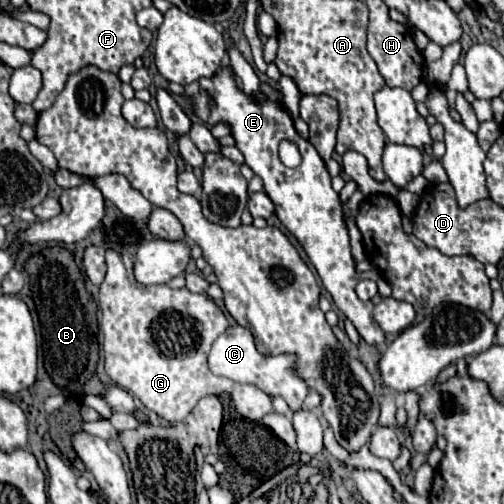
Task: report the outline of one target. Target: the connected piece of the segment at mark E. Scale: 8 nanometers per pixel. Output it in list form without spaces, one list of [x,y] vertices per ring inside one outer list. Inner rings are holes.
[[[222,66],[212,76],[212,88],[216,90],[216,106],[212,112],[204,112],[204,98],[200,82],[194,82],[192,86],[186,86],[184,96],[194,98],[194,114],[202,116],[206,124],[228,124],[230,134],[236,140],[236,148],[244,154],[246,164],[252,164],[252,172],[258,174],[264,180],[264,192],[270,196],[270,200],[276,204],[276,216],[278,220],[294,234],[294,238],[300,242],[304,252],[308,254],[310,262],[314,264],[324,288],[330,292],[334,304],[346,314],[346,318],[356,326],[360,336],[368,344],[384,344],[384,332],[378,328],[378,324],[372,320],[370,304],[362,302],[354,286],[358,284],[358,274],[354,270],[354,258],[350,252],[348,242],[348,230],[344,224],[344,212],[338,194],[334,192],[330,184],[330,174],[324,166],[324,160],[316,152],[316,148],[304,140],[292,122],[292,116],[282,104],[282,94],[274,90],[270,84],[260,82],[260,92],[264,94],[264,100],[258,100],[254,96],[248,96],[242,92],[242,88],[236,82],[236,76],[230,66]],[[280,140],[292,140],[298,144],[302,154],[302,166],[300,168],[286,168],[278,158],[278,144]]]

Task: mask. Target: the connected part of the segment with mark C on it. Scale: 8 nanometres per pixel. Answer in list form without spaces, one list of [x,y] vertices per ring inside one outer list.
[[[238,324],[228,326],[218,340],[214,342],[210,356],[208,356],[208,366],[216,376],[224,376],[230,378],[238,384],[254,384],[260,390],[264,390],[270,396],[282,396],[290,410],[296,412],[302,408],[304,398],[308,396],[308,384],[296,374],[294,370],[296,364],[296,356],[294,354],[278,354],[278,356],[264,356],[256,350],[254,344],[254,336],[248,328],[242,328]]]

